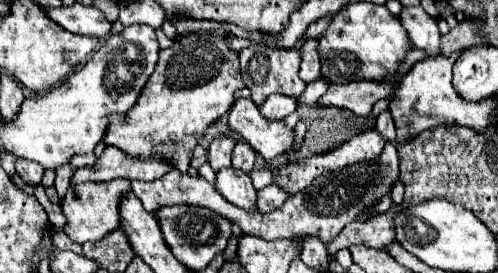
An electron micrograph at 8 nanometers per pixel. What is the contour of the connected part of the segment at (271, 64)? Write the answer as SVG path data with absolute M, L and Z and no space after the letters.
M252 44L248 48L244 48L240 52L240 68L242 68L242 78L244 84L250 88L252 92L252 100L256 104L262 104L270 94L286 94L286 96L294 96L298 98L306 84L304 80L300 80L298 76L298 68L300 68L300 52L290 48L290 50L280 50L280 48L270 48L270 46L260 46L260 44Z

